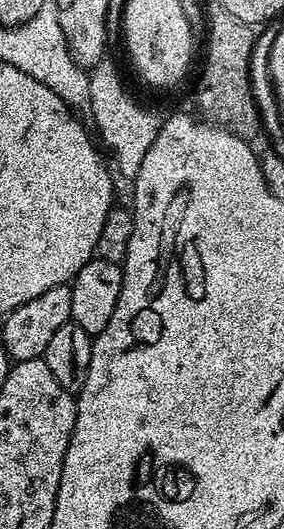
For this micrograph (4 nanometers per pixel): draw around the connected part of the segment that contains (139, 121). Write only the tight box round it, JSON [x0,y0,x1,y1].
[89,60,163,180]

